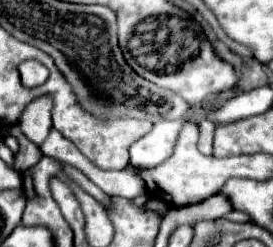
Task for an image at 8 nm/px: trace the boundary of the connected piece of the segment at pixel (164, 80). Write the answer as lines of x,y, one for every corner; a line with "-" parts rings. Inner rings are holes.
201,41
201,49
197,49
197,57
187,57
185,61
181,61
181,65
173,71
173,73
155,73
155,71
149,71
149,69
143,69
139,65
139,69
135,69
141,77
149,79
151,83
159,85
159,87
165,87
165,89
171,89
173,93
181,95
189,105
199,105
203,103
205,99
211,99
213,95
217,95
219,91
227,91
227,89
233,89
235,83
237,83
237,73
233,71
233,67
227,67
225,61
221,61
215,53
213,53
213,47
209,45
209,41

